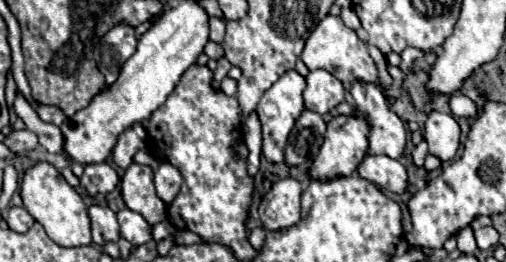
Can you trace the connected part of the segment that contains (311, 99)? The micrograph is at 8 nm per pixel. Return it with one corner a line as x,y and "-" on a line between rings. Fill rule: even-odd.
310,71
306,77
306,109
316,111
320,115
334,111
340,103
346,101
346,87
328,71

